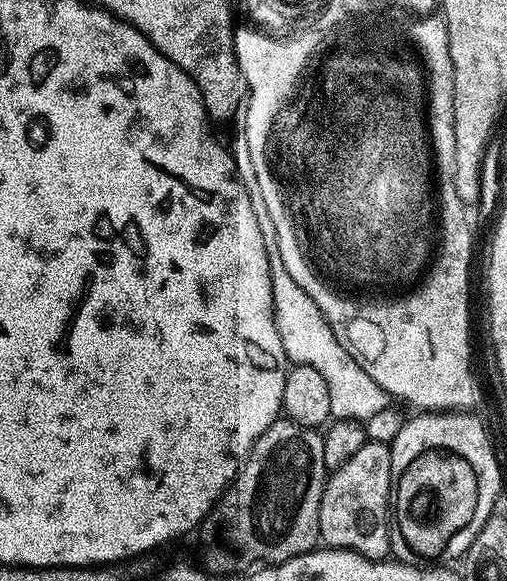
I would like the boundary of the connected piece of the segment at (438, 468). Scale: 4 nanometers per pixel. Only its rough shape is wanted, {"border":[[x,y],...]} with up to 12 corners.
{"border":[[423,447],[391,473],[391,553],[447,563],[481,519],[477,467]]}

